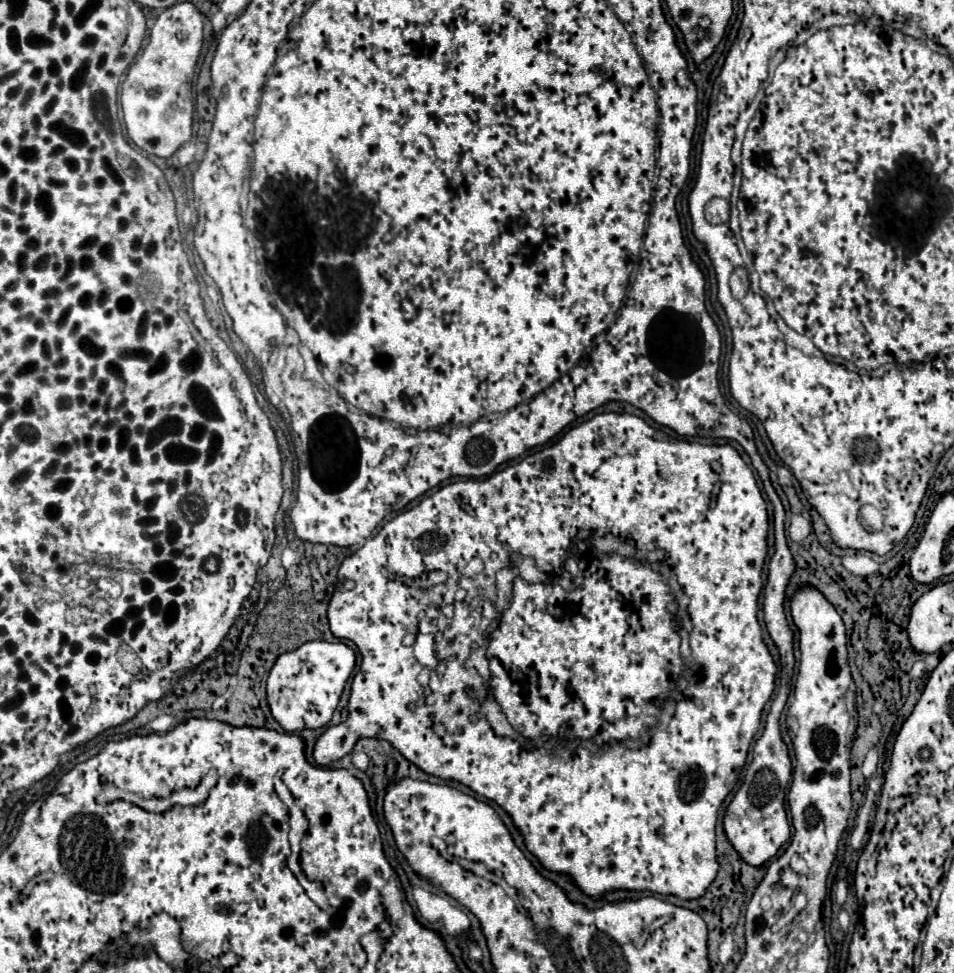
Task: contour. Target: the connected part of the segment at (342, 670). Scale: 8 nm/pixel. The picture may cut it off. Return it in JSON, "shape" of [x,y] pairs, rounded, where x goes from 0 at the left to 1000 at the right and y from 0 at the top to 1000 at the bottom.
{"shape":[[[323,659],[317,665],[294,673],[283,688],[279,700],[281,725],[285,737],[302,753],[317,749],[333,749],[344,745],[348,733],[356,720],[361,704],[371,690],[373,673],[361,661],[342,661],[342,659]]]}

